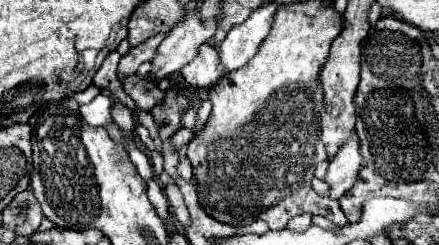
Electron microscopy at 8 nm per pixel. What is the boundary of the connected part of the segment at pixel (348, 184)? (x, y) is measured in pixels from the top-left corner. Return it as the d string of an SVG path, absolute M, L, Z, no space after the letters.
M353 133L351 139L347 141L347 145L329 163L329 169L323 179L329 185L327 197L339 199L345 191L349 191L353 187L353 183L357 181L355 177L357 177L359 169L361 169L359 137L357 137L357 133Z

